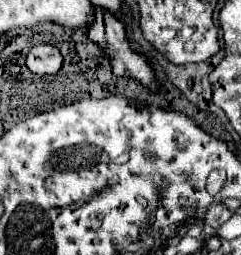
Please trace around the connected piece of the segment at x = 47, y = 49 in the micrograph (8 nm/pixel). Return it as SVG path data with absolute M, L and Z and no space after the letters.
M37 45L27 55L27 67L35 75L55 75L61 69L63 55L55 45Z

